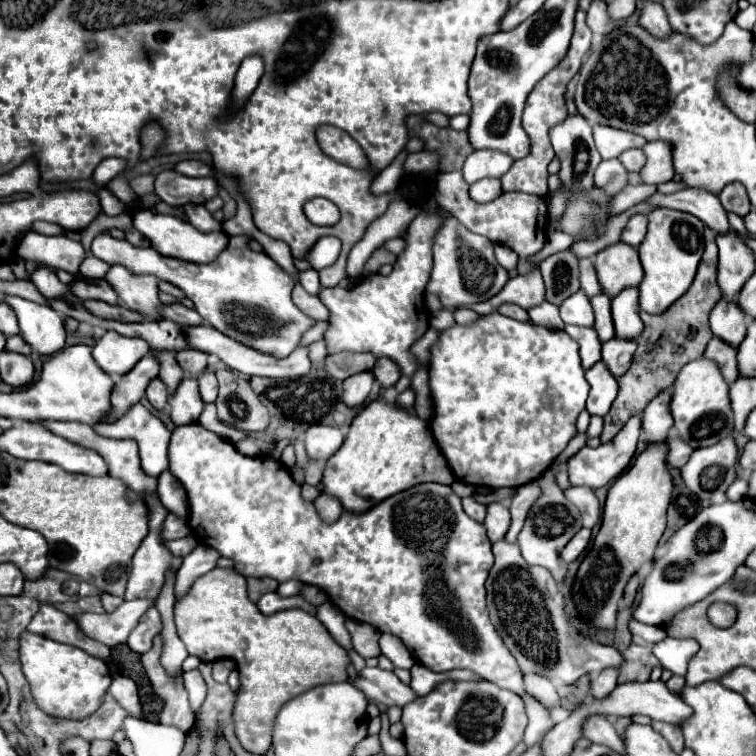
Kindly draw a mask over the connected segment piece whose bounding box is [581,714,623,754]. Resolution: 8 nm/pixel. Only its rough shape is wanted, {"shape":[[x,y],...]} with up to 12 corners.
{"shape":[[591,714],[581,724],[587,740],[623,754],[623,738],[603,716]]}

